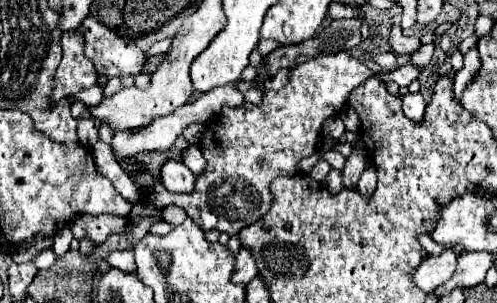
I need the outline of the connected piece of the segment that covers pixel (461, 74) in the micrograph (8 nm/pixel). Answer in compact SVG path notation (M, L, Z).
M471 48L471 50L465 54L465 64L463 64L463 68L455 74L455 86L453 86L453 90L455 90L455 98L457 98L457 100L461 98L463 90L467 88L467 84L473 82L473 78L475 78L477 72L479 72L479 68L481 68L479 52L477 52L477 48Z

